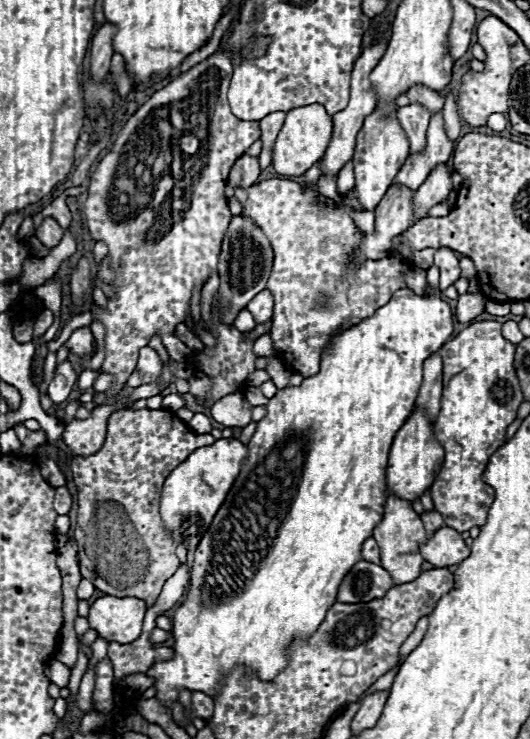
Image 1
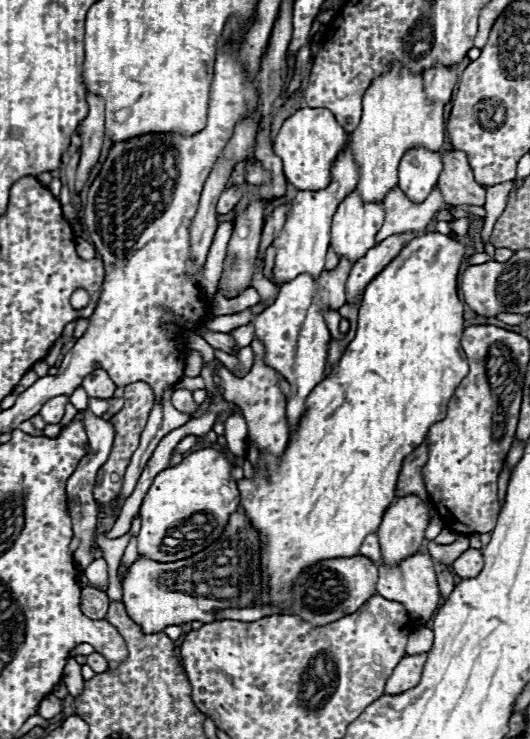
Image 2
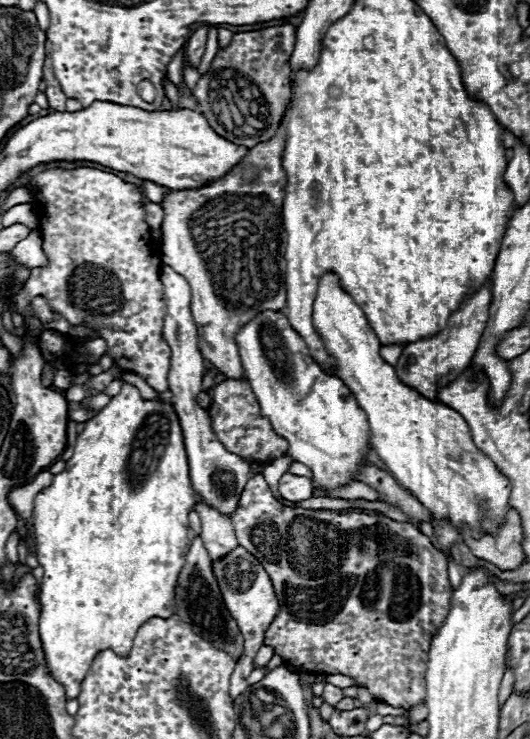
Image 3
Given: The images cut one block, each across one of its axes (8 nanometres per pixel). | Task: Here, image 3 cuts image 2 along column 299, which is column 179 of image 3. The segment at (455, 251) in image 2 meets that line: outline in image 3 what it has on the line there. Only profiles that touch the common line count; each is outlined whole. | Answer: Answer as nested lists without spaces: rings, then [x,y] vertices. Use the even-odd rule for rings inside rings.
[[[124,384],[120,394],[116,394],[100,412],[96,418],[86,422],[86,428],[78,434],[76,438],[76,446],[74,446],[74,454],[72,458],[66,462],[66,470],[56,474],[52,484],[48,488],[44,488],[34,502],[34,512],[36,512],[36,522],[34,522],[34,530],[36,530],[36,558],[38,564],[44,568],[44,578],[42,578],[42,590],[40,590],[40,622],[38,622],[38,632],[40,632],[40,640],[42,640],[42,650],[44,650],[44,658],[46,658],[46,666],[50,676],[64,686],[64,694],[66,700],[78,698],[80,694],[80,686],[82,680],[86,678],[92,660],[96,658],[98,652],[102,650],[112,650],[116,656],[126,658],[130,648],[132,648],[132,640],[138,632],[138,628],[158,616],[158,618],[170,618],[176,612],[176,600],[174,600],[174,590],[176,590],[176,582],[180,576],[180,570],[184,566],[186,560],[186,552],[192,544],[192,530],[190,530],[190,522],[188,522],[188,512],[194,508],[196,502],[196,494],[190,482],[190,474],[188,474],[188,458],[186,458],[186,450],[184,450],[184,438],[182,438],[182,428],[178,422],[178,416],[172,408],[172,404],[162,404],[158,400],[142,400],[140,392],[136,386]]]

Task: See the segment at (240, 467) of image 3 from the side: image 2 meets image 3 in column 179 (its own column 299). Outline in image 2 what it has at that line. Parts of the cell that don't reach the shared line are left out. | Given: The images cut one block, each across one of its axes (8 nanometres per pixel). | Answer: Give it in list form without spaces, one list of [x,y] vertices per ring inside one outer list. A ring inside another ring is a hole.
[[[340,258],[334,270],[324,270],[318,278],[312,278],[310,274],[296,276],[280,288],[276,302],[254,318],[256,338],[266,346],[266,362],[292,386],[292,396],[288,398],[286,406],[290,430],[296,428],[300,416],[304,414],[304,402],[308,394],[324,378],[328,344],[332,340],[324,322],[324,312],[340,310],[346,304],[346,280],[350,268],[352,262]]]

